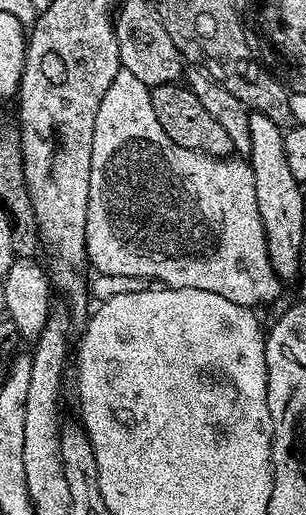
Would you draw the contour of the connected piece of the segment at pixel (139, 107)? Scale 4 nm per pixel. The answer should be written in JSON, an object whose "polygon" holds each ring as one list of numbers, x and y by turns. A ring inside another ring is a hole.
{"polygon":[[120,68,113,83,109,83,93,127,87,261,107,277,156,277,156,282,173,289,213,291,213,295,225,295,225,299,248,307,277,300,281,288,269,263,250,164,243,159,210,157,177,147,157,123,151,89,125,68]]}

